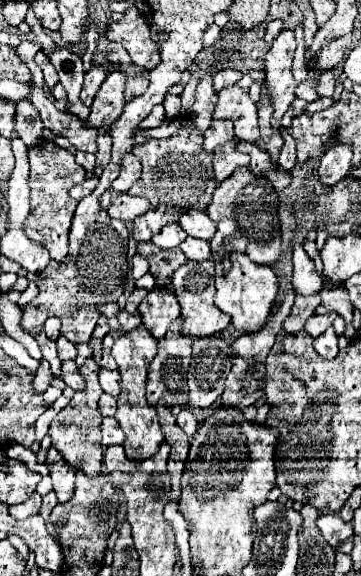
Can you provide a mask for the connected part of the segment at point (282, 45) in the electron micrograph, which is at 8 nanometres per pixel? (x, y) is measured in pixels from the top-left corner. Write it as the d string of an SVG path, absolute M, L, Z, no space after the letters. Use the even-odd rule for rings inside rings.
M283 29L279 37L271 43L271 49L265 55L265 89L267 97L273 105L273 129L281 127L283 113L289 109L291 101L295 99L295 79L291 73L295 53L295 35L291 29Z

